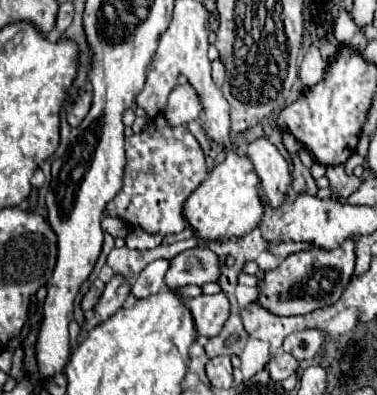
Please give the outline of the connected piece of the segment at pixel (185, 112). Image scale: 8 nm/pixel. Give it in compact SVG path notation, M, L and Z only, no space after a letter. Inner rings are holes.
M186 83L186 85L178 85L170 93L164 117L168 125L176 127L176 125L188 125L190 121L198 119L200 113L202 109L200 109L200 99L196 97L196 89L192 89L192 85Z

